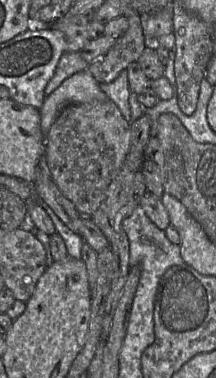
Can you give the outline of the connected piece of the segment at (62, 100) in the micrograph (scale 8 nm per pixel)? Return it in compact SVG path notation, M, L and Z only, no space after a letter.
M84 70L75 73L65 79L58 88L56 88L51 94L46 96L40 109L41 130L44 136L46 136L52 124L65 107L73 104L108 100L108 96L100 89L99 84L100 83L96 81L96 79L92 76L91 73L89 73L87 70Z

